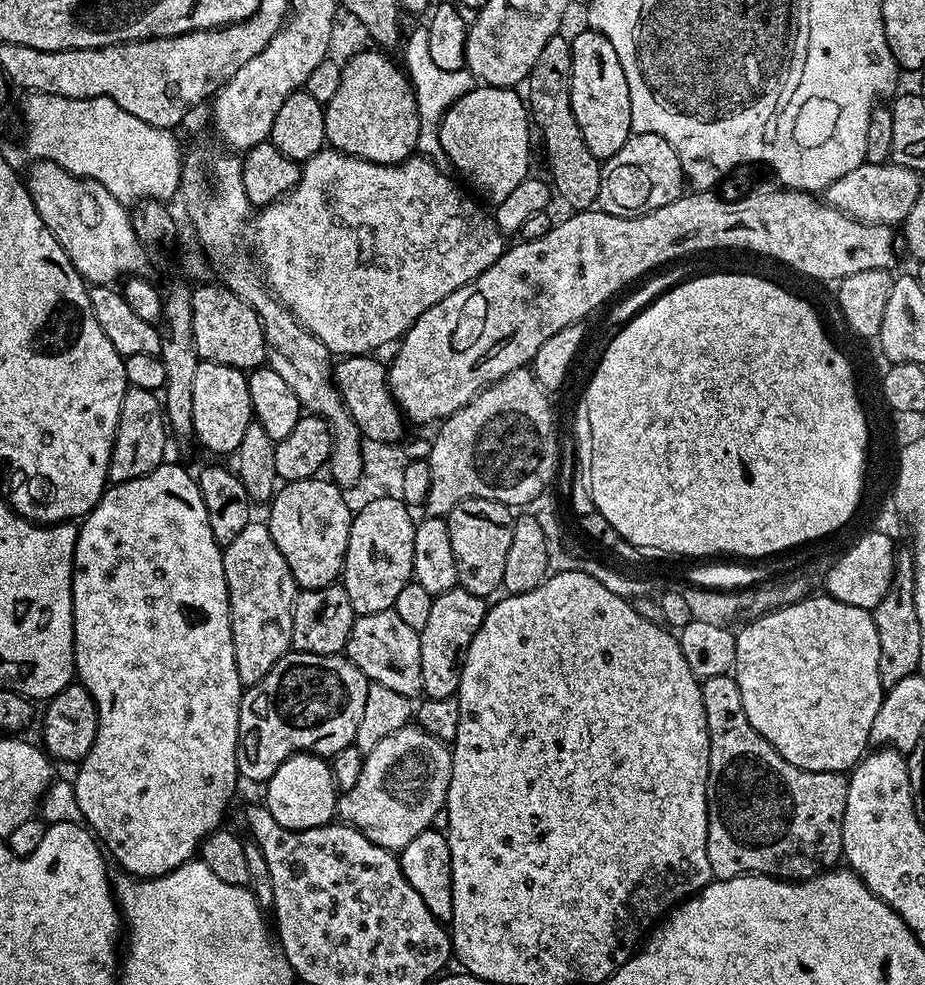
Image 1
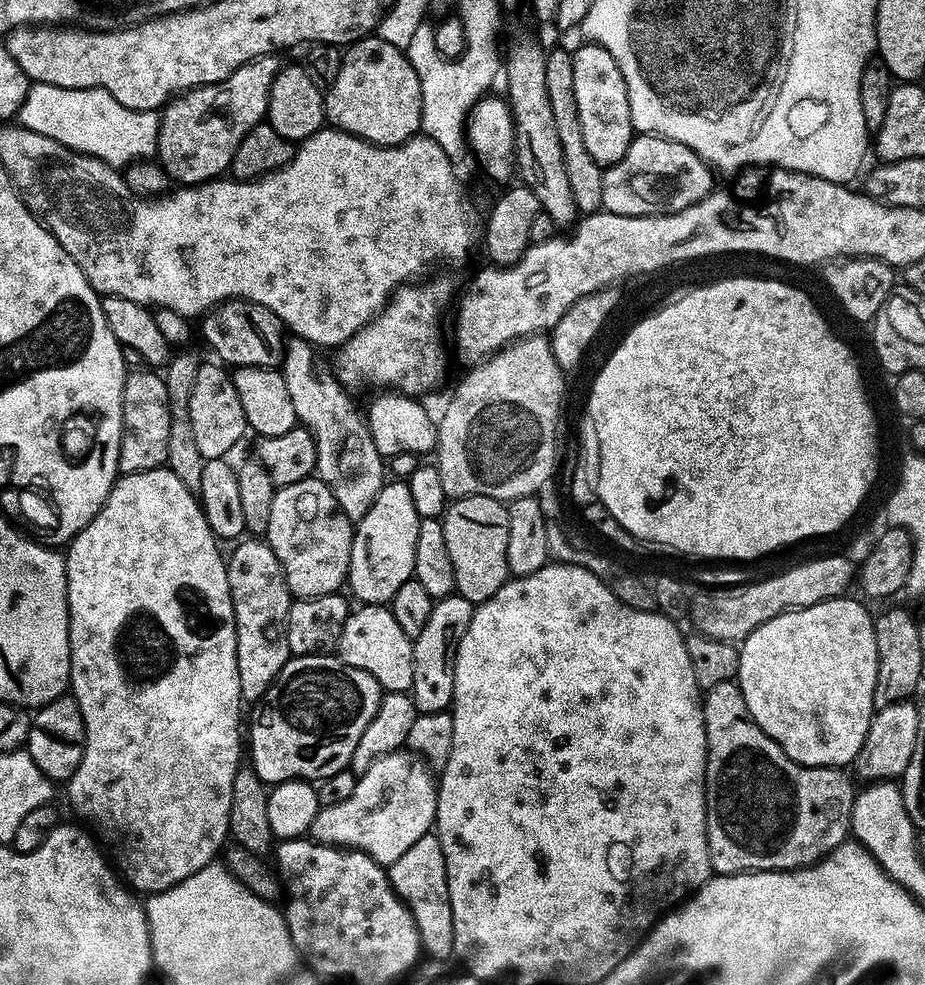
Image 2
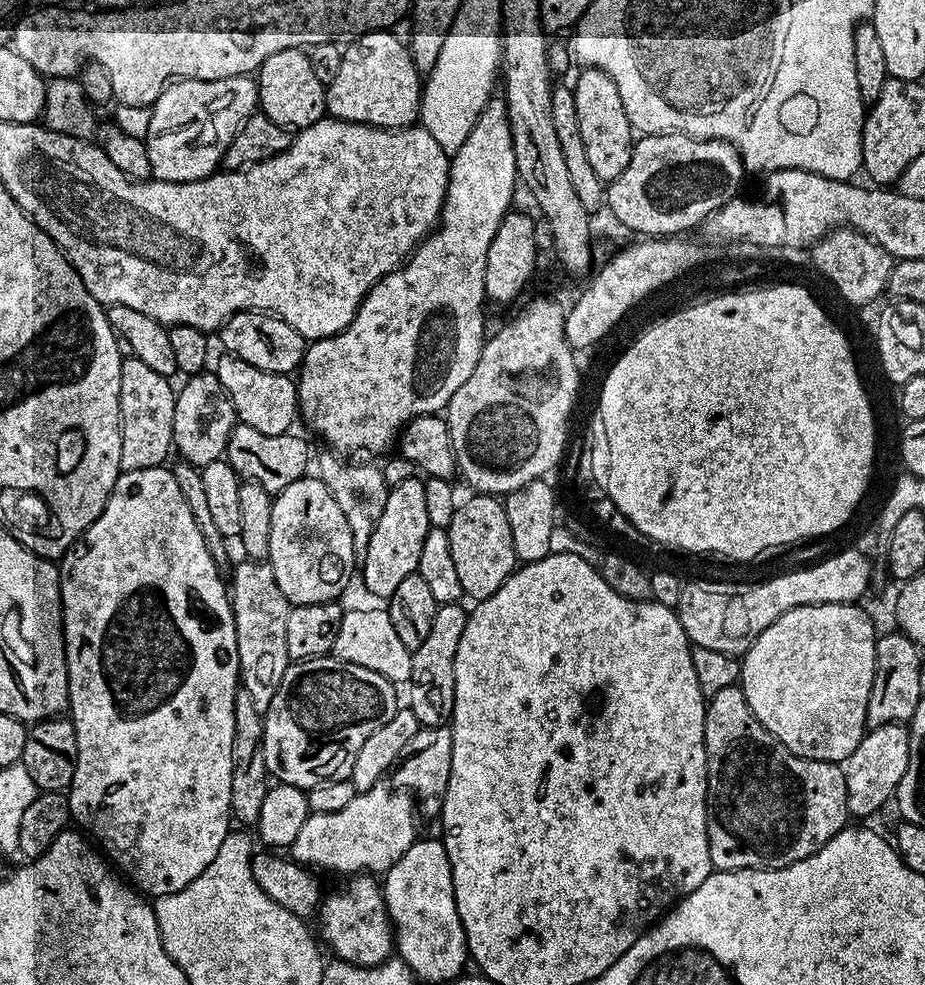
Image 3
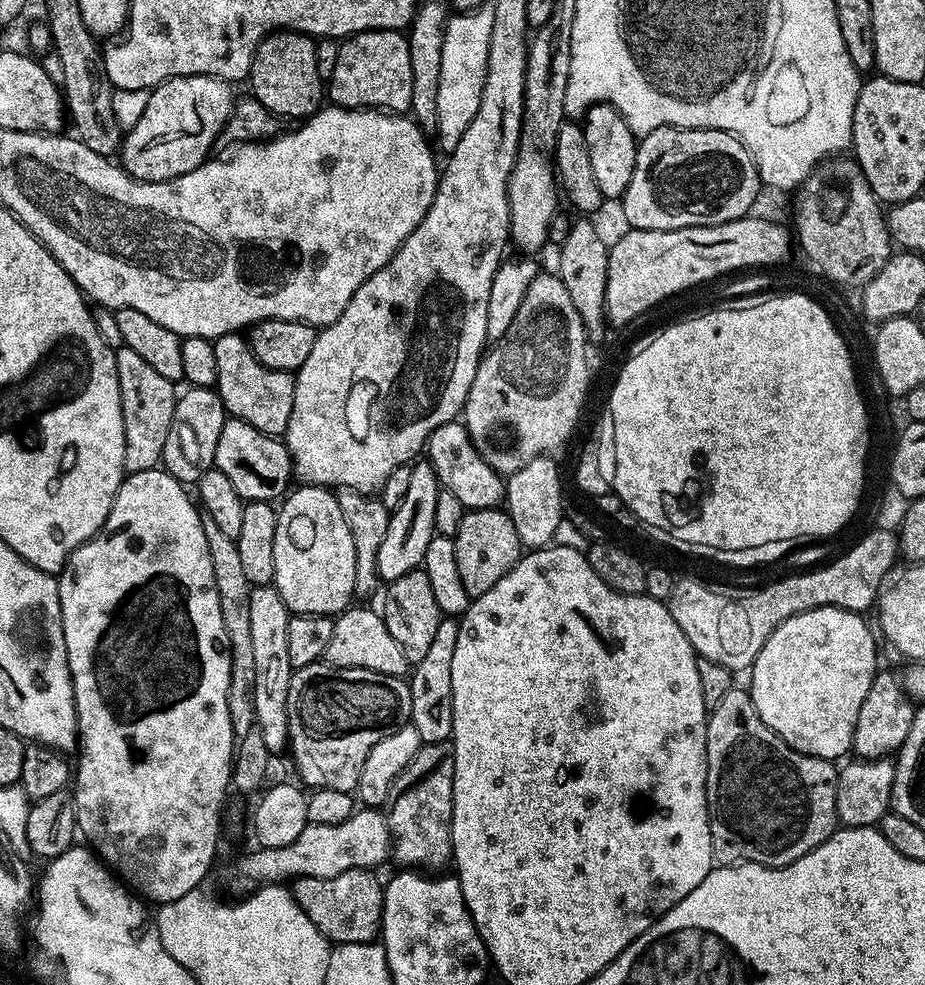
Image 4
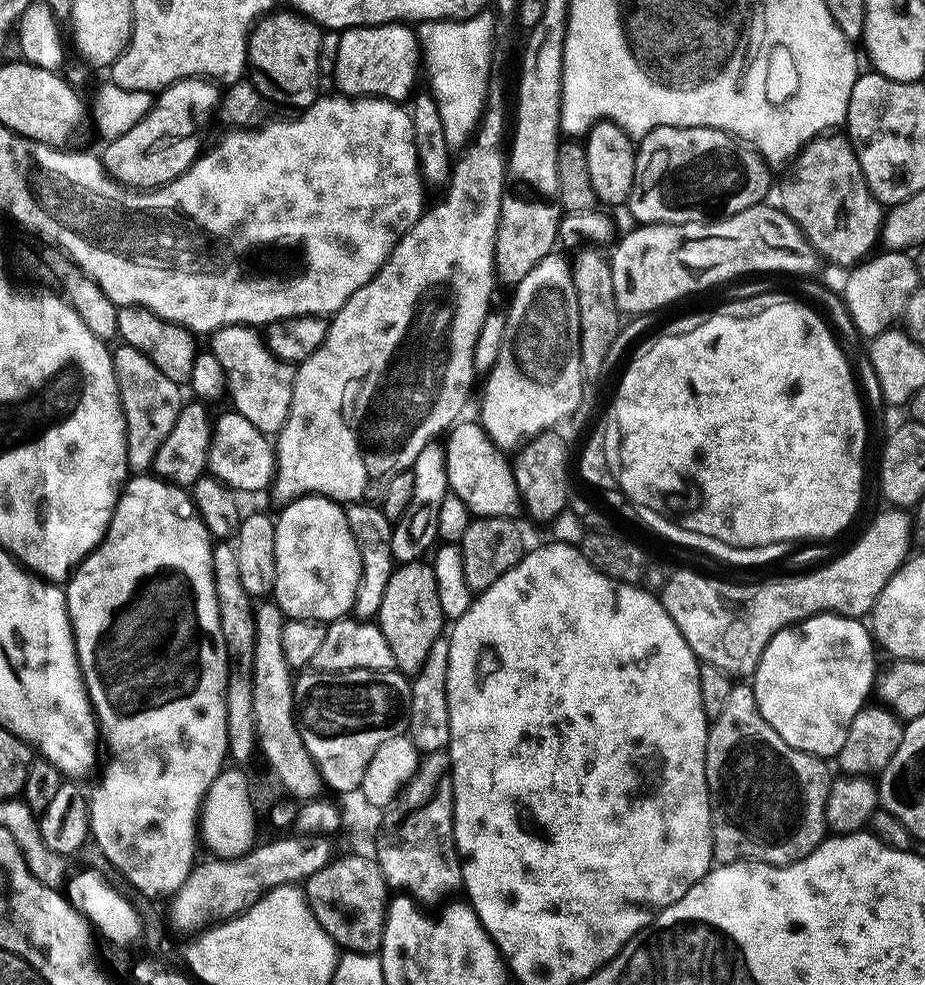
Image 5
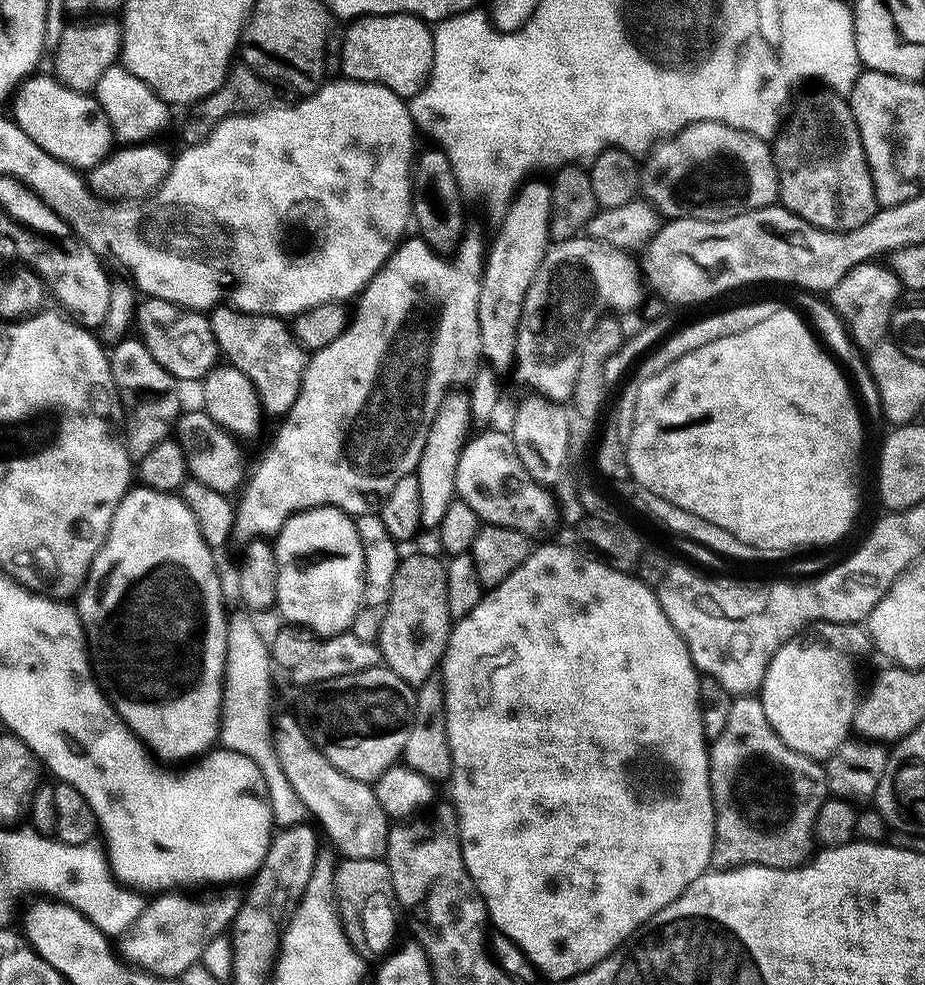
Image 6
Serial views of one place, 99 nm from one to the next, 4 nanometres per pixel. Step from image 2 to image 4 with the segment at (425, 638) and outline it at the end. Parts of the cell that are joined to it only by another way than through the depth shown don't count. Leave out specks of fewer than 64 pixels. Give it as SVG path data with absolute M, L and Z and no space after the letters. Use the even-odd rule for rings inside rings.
M441 619L438 631L427 654L411 669L410 706L412 707L411 724L418 730L421 741L425 745L440 744L451 741L454 726L454 702L452 701L452 683L450 682L450 666L454 666L454 646L458 646L459 619Z

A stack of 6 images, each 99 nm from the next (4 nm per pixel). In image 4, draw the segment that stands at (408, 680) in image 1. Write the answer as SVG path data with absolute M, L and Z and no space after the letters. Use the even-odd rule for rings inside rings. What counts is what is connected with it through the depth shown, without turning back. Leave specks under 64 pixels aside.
M349 606L334 619L334 634L330 638L330 646L326 646L323 663L332 664L335 668L365 668L378 674L390 674L401 678L407 677L410 665L406 654L402 654L402 646L394 642L390 630L386 630L386 622L379 611L372 608L356 608Z

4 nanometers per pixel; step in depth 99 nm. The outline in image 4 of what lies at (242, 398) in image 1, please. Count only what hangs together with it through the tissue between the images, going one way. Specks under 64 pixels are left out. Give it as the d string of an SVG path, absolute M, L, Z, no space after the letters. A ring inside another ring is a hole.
M185 387L179 393L174 406L174 418L170 426L170 434L166 434L166 446L162 467L172 477L185 486L195 485L202 474L216 463L218 450L218 434L222 434L222 426L226 419L224 403L215 387Z

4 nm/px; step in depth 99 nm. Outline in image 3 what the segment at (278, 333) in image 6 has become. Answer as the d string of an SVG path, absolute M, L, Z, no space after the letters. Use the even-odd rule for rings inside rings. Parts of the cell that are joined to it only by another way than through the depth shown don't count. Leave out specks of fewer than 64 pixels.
M231 354L221 355L221 360L214 364L218 382L226 390L230 402L236 411L236 419L246 426L254 426L254 430L262 430L262 434L282 434L289 431L292 423L298 420L298 384L291 375L274 374L266 370L258 370L258 366L250 366L250 362L242 362L242 358Z

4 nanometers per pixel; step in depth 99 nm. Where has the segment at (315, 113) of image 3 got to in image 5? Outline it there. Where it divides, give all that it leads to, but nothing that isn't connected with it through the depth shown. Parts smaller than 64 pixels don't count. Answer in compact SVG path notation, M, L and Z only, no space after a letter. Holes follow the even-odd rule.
M272 10L256 21L248 37L248 64L256 67L272 84L288 92L288 100L303 110L321 95L322 77L318 70L318 50L322 35L321 25L296 10Z

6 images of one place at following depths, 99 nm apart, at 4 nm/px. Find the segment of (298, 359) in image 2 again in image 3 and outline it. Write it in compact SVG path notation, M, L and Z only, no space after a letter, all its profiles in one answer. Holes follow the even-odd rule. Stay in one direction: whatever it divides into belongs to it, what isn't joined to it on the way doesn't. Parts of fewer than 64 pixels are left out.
M324 450L320 456L319 480L324 483L326 490L334 494L334 502L342 509L346 523L350 526L350 534L354 538L354 554L358 558L366 554L366 546L370 546L370 534L374 534L374 528L378 526L378 520L382 518L382 510L386 510L386 498L389 494L389 486L384 477L383 467L372 464L347 464L347 459L341 458L331 450Z

